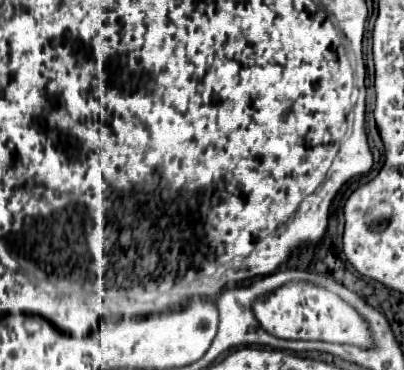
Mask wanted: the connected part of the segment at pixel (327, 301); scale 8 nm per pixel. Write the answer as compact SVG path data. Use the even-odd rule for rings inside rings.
M291 281L269 295L253 301L253 315L257 323L271 335L279 339L299 339L299 341L327 341L345 343L361 349L371 349L375 345L367 321L339 295L307 281Z

